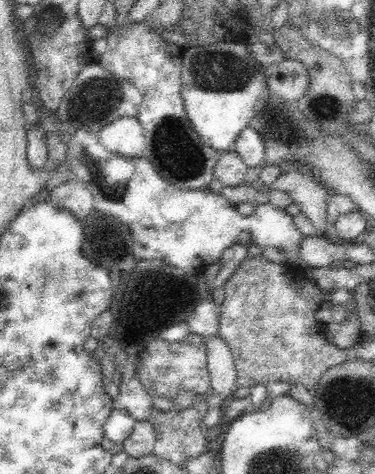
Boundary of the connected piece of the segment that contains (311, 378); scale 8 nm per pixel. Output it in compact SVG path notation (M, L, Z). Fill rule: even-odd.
M263 255L257 257L247 257L235 269L235 272L225 281L223 286L225 301L220 305L219 312L219 328L218 335L225 339L229 345L231 352L234 356L234 363L237 369L235 386L231 392L235 392L238 388L253 388L257 384L266 385L271 381L283 381L293 385L301 385L307 390L311 391L312 388L319 382L319 379L333 366L343 364L343 362L352 359L352 353L348 349L341 350L328 341L328 338L323 333L324 323L318 318L320 307L325 302L325 290L319 288L313 281L306 277L306 273L302 268L297 265L290 264L289 262L269 262Z

